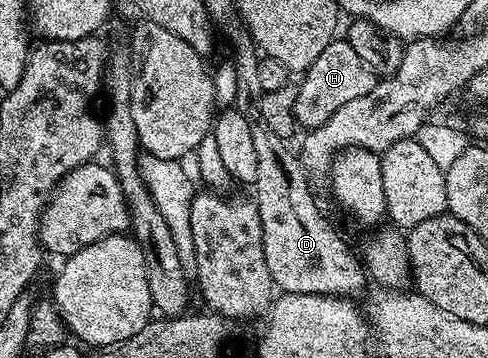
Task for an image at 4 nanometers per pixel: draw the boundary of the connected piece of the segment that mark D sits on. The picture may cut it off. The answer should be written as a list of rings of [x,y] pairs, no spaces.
[[[263,123],[252,126],[255,152],[258,158],[258,179],[254,184],[254,202],[259,209],[259,219],[263,227],[263,245],[266,249],[266,265],[270,268],[273,284],[281,292],[289,295],[335,295],[337,297],[357,297],[364,291],[366,268],[354,252],[348,248],[333,225],[320,211],[310,193],[308,173],[299,156],[288,147],[284,139],[278,137]]]

